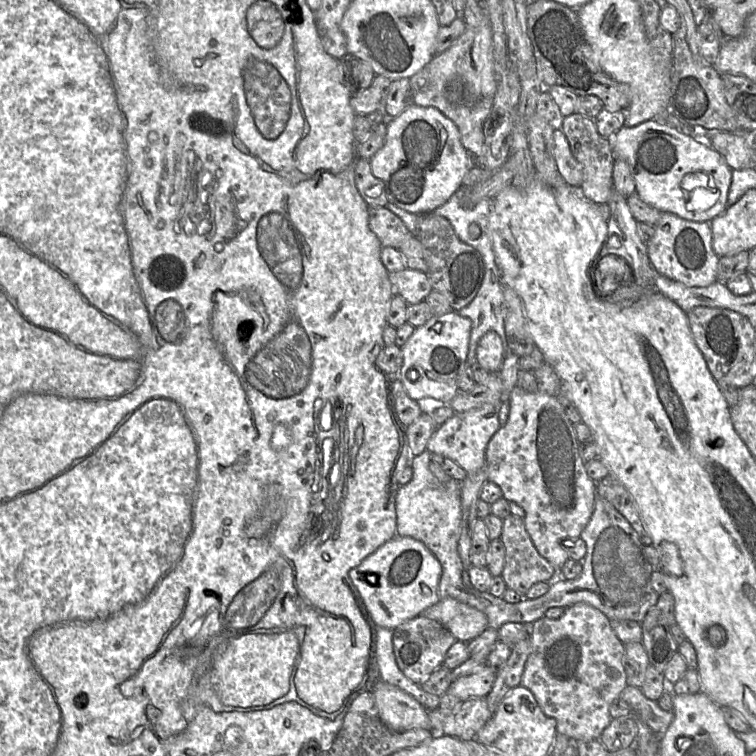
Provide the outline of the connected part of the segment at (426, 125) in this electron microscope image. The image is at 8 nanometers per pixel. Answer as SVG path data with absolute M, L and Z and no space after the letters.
M411 104L401 114L395 118L387 118L386 120L387 132L383 147L369 160L372 173L378 179L380 179L385 188L385 192L389 202L393 203L397 207L414 214L419 213L431 213L439 206L443 205L449 200L449 198L463 186L462 180L468 169L478 165L473 161L473 157L465 149L461 142L460 132L453 121L443 115L438 109L434 107L422 107L415 104Z

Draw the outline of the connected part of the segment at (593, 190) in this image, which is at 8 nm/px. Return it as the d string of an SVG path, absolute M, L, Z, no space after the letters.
M575 113L562 117L560 126L560 130L562 130L569 142L573 156L583 167L583 181L580 185L583 195L595 203L608 204L612 192L614 168L612 139L602 137L594 120L581 114Z

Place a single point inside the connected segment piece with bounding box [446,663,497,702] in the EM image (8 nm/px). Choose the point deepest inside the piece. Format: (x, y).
(479, 684)

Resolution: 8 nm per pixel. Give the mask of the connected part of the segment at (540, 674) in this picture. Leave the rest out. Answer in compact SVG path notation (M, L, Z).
M584 603L565 608L563 615L550 620L542 617L529 626L531 651L520 685L530 690L542 712L556 721L556 732L570 740L599 739L611 721L610 705L627 686L623 663L624 644L616 636L611 621L598 609Z

